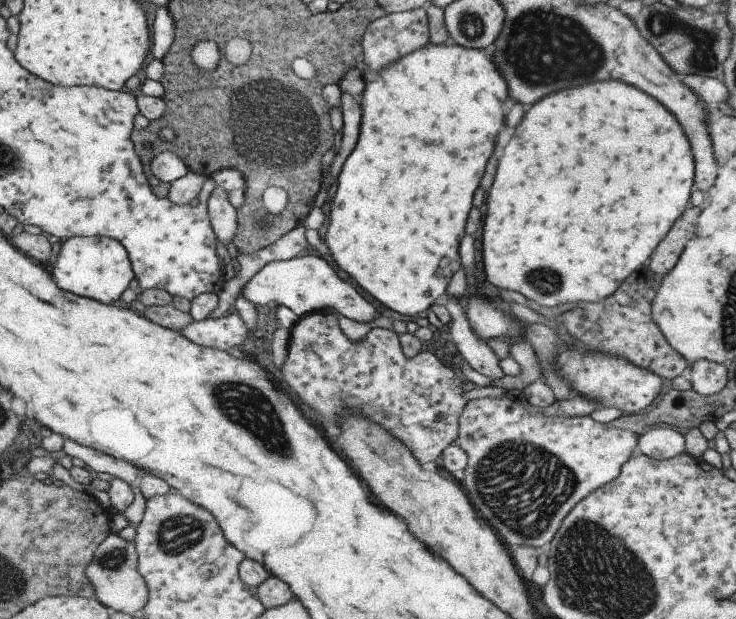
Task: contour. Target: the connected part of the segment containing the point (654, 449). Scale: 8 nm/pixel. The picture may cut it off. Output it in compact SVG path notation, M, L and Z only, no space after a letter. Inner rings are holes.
M669 426L649 428L639 435L638 453L651 460L665 460L685 452L685 440Z

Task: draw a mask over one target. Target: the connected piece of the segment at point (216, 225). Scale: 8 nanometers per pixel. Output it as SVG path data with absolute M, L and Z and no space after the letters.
M216 186L208 200L209 216L218 242L225 246L237 236L237 208L229 202L229 194Z

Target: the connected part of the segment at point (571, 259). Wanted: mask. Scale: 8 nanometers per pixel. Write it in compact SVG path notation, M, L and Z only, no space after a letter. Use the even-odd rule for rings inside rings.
M607 80L597 84L585 84L579 88L561 90L537 102L531 110L523 115L513 140L503 150L495 184L487 200L487 218L482 228L482 254L487 280L500 289L520 292L529 300L541 306L561 306L561 304L591 303L608 299L620 290L620 286L640 270L641 264L661 242L671 225L679 216L687 202L693 182L693 160L689 152L688 140L685 140L675 118L661 106L660 101L653 100L640 88L621 80Z

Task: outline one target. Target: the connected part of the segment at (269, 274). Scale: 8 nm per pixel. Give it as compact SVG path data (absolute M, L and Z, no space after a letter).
M319 254L271 262L247 282L242 291L243 294L239 293L238 296L247 298L254 305L267 306L277 303L286 306L300 318L311 312L327 311L327 308L333 308L355 322L370 322L381 316L375 306L353 284L341 280L341 276L331 268L331 264L327 264Z

